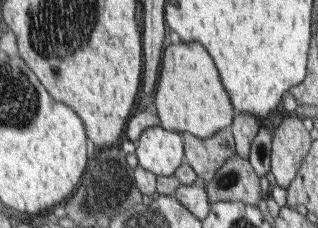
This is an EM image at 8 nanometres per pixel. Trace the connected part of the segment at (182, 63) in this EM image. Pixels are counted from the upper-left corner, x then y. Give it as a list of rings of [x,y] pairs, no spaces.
[[[197,42],[171,44],[163,51],[155,105],[160,127],[206,139],[231,127],[236,110],[228,96],[212,55]]]

